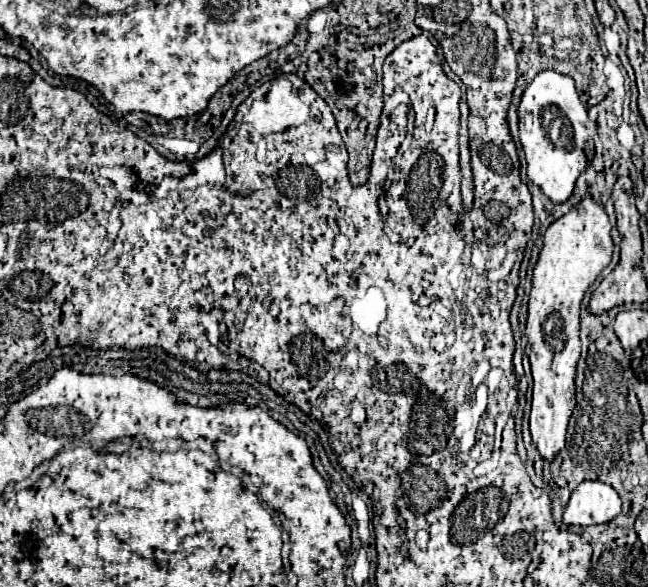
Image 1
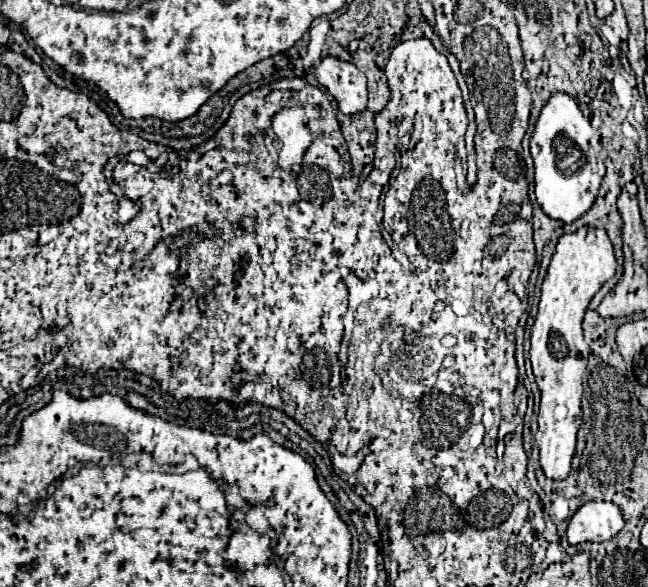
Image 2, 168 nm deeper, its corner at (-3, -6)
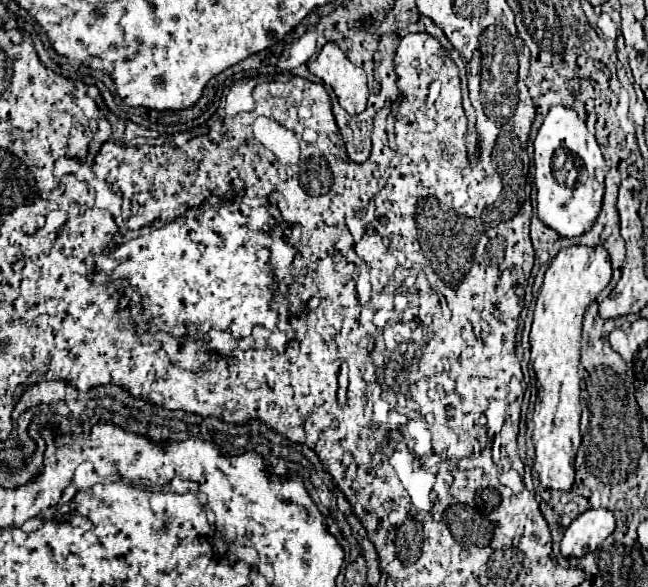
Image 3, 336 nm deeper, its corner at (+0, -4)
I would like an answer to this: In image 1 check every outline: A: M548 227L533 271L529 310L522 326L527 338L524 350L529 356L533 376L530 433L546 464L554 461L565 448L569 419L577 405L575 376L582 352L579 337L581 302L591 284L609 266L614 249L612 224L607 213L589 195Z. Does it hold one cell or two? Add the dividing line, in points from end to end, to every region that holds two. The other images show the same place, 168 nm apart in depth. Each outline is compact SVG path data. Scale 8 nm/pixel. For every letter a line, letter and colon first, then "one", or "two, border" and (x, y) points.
A: one

